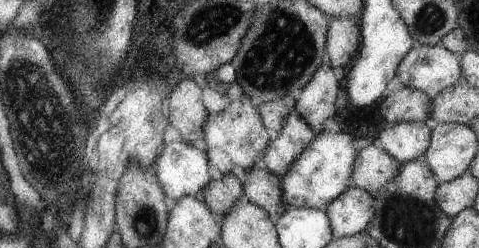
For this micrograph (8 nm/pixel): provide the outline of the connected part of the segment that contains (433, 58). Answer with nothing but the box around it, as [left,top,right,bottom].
[397,44,462,98]

